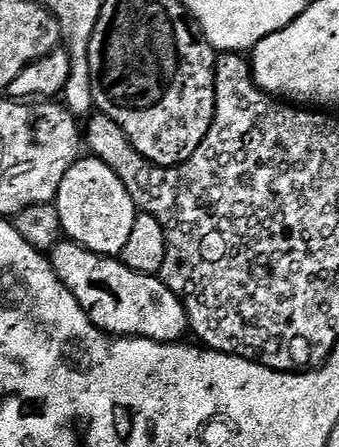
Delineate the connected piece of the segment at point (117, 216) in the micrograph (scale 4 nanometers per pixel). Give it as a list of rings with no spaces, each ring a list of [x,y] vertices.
[[[93,156],[79,157],[68,172],[64,172],[64,180],[60,180],[56,205],[62,233],[69,241],[79,242],[97,254],[121,255],[124,244],[128,244],[128,235],[132,233],[136,207],[128,188],[124,188],[120,176],[116,176],[108,164]]]

